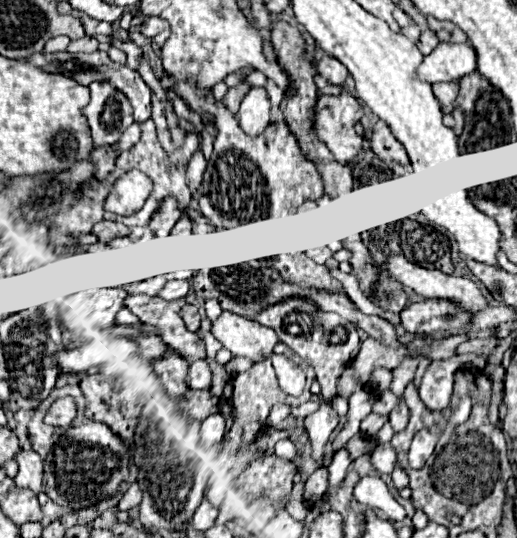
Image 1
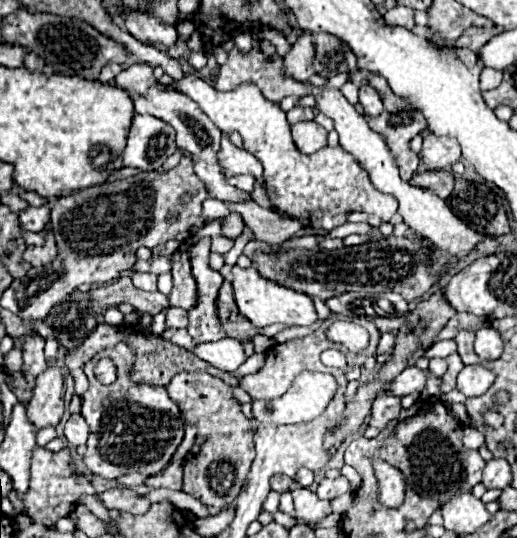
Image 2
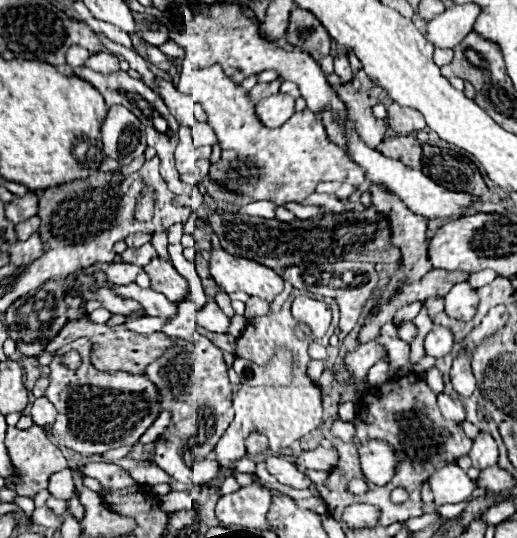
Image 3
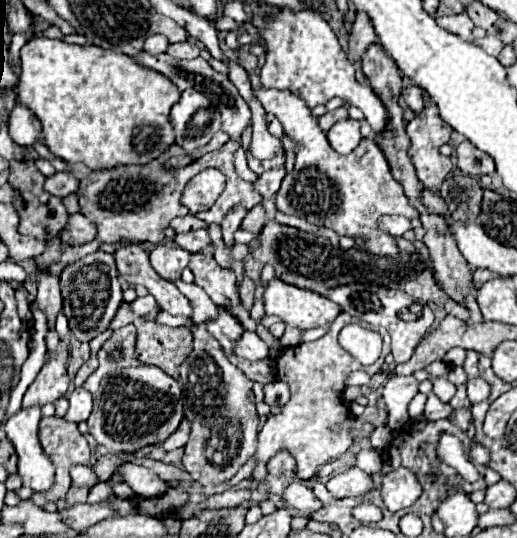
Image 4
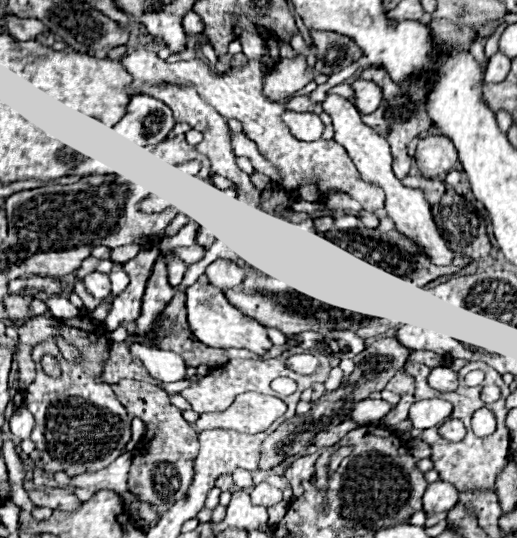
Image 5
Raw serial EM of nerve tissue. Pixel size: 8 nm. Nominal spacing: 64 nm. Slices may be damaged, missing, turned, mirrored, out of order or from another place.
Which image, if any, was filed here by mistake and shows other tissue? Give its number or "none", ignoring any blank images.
none

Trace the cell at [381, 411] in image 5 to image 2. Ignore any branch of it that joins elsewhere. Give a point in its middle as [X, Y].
[413, 380]

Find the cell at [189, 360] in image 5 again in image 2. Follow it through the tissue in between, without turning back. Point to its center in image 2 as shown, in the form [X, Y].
[234, 323]

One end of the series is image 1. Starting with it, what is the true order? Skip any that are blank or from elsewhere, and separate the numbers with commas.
1, 4, 3, 2, 5

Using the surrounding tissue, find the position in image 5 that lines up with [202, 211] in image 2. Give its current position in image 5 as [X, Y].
[177, 217]

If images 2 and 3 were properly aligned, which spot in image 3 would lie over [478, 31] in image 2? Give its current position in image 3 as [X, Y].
[432, 5]

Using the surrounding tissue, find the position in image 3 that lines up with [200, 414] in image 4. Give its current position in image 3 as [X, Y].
[173, 410]

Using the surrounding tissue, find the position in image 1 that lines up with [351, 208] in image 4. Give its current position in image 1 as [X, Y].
[269, 199]

